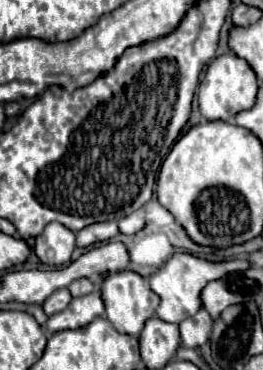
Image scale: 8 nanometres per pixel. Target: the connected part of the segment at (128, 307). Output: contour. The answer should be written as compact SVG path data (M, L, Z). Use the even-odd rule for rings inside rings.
M121 270L121 272L109 274L101 284L101 294L103 294L103 302L105 302L107 320L115 326L117 332L129 334L129 336L141 334L145 322L155 316L157 302L159 302L157 294L153 294L153 290L149 290L147 280L131 270Z

